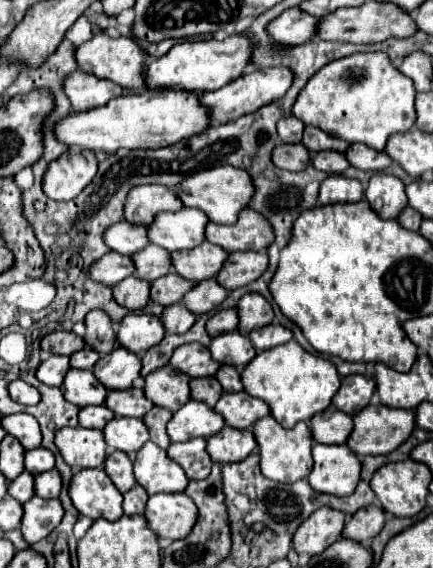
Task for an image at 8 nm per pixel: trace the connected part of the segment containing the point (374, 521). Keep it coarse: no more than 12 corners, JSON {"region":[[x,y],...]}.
{"region":[[372,504],[348,518],[342,536],[368,544],[384,526]]}

